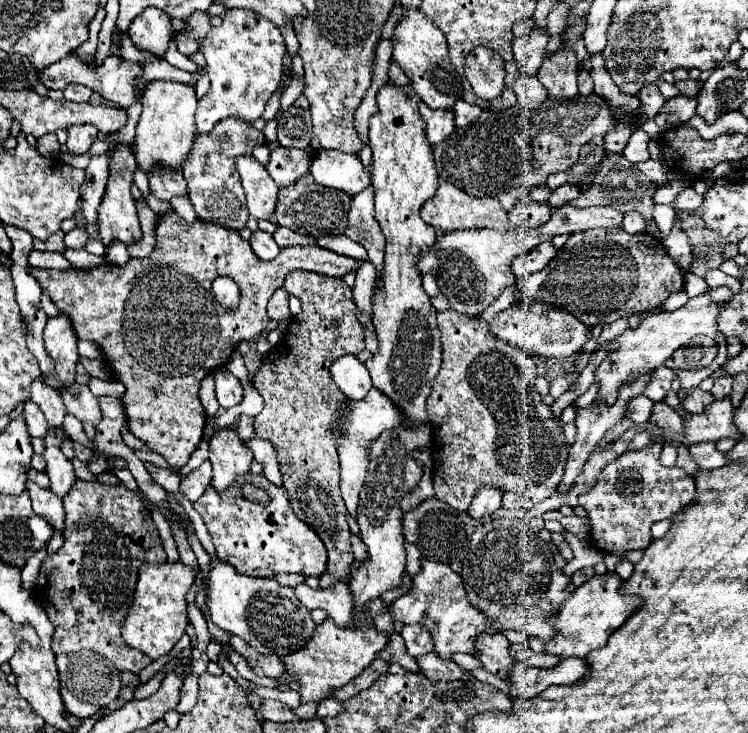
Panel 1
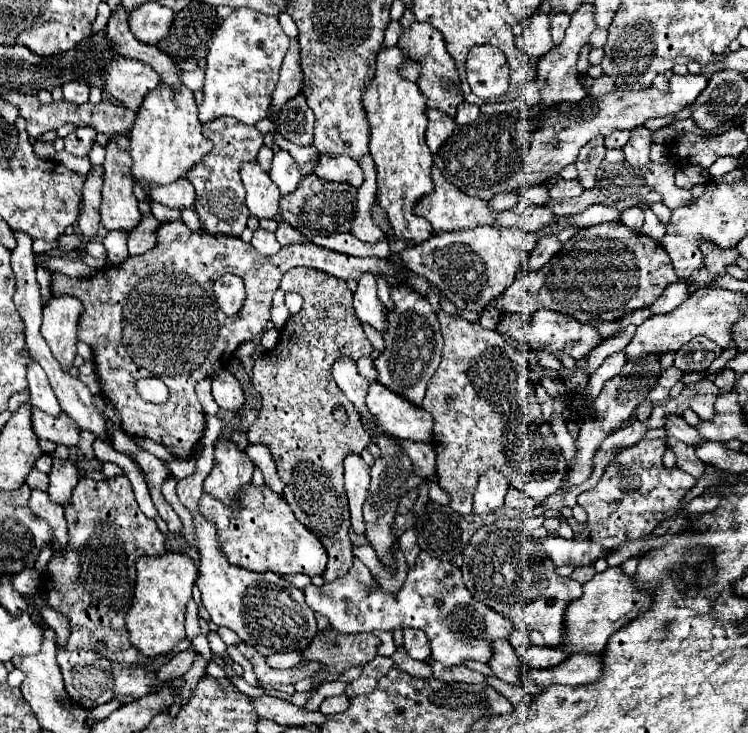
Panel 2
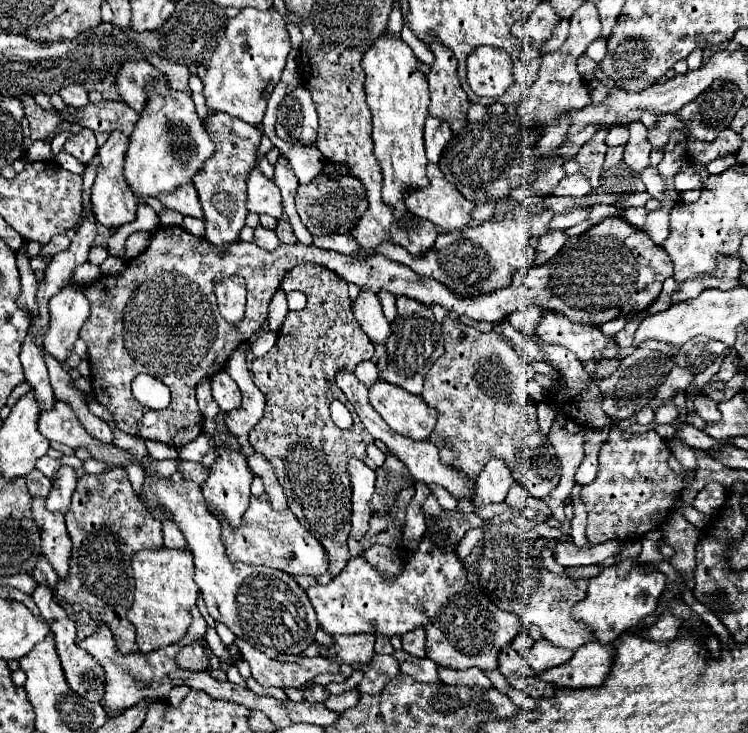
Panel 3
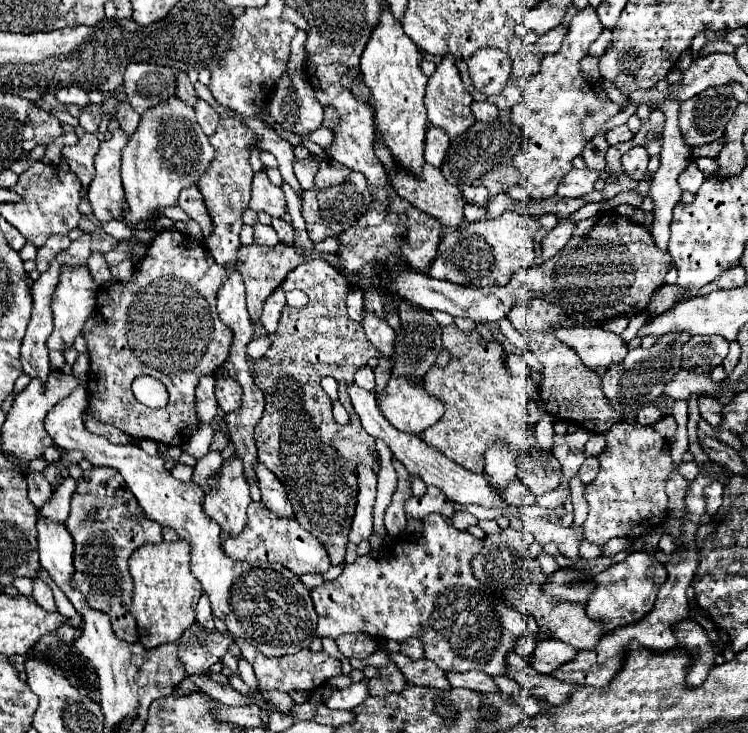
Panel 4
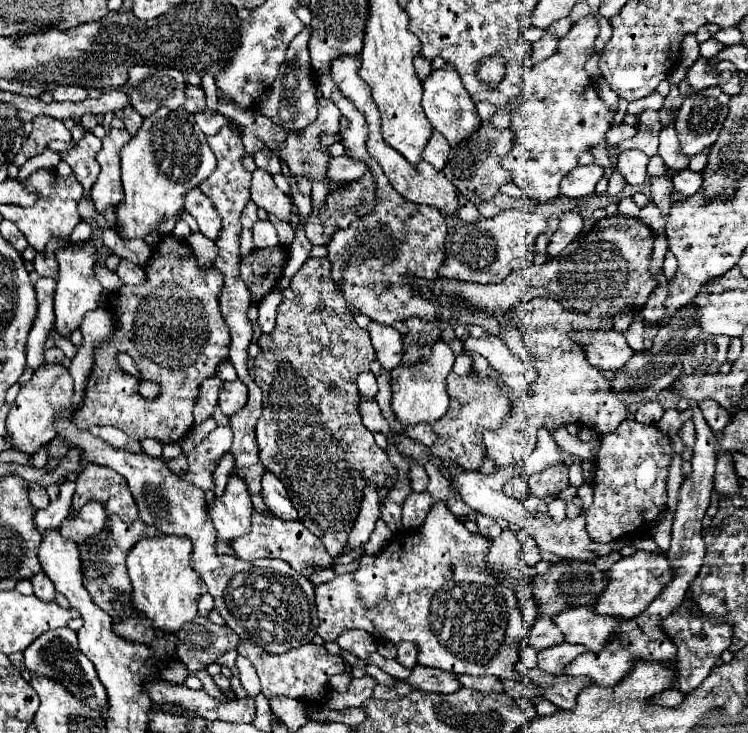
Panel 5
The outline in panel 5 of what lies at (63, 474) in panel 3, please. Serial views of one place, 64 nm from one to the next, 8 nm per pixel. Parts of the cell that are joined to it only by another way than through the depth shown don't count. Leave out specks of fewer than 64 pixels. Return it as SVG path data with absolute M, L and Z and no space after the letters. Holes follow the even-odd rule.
M62 482L60 484L60 492L58 498L52 500L46 508L38 510L34 520L36 520L36 528L40 534L44 534L46 530L54 530L62 524L62 520L68 516L70 512L70 500L74 496L74 482Z

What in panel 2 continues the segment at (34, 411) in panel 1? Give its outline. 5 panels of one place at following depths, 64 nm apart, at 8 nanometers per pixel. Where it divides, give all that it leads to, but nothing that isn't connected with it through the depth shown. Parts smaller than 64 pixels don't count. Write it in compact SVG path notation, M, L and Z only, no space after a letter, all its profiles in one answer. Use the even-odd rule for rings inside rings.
M32 406L32 430L40 438L46 438L64 446L76 446L80 438L80 432L76 430L76 424L70 416L64 416L62 412L58 418L54 418L38 410L36 406Z

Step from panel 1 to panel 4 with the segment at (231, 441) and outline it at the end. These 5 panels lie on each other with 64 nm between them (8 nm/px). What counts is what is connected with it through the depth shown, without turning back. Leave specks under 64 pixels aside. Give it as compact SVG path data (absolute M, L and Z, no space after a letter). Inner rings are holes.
M238 456L226 460L216 472L218 486L206 492L204 510L222 526L222 540L242 532L246 508L252 502L242 460Z

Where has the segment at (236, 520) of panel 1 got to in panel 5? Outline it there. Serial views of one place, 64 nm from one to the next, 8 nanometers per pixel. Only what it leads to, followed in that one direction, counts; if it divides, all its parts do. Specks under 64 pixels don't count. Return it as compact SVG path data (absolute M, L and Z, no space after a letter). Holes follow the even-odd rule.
M252 508L252 530L246 536L236 538L232 542L232 550L234 550L236 558L248 560L248 562L252 562L256 558L280 558L280 560L288 562L296 572L304 572L306 568L314 568L314 566L330 568L334 562L328 556L324 544L320 544L318 536L308 532L298 520L286 522L276 516L264 516L256 508Z

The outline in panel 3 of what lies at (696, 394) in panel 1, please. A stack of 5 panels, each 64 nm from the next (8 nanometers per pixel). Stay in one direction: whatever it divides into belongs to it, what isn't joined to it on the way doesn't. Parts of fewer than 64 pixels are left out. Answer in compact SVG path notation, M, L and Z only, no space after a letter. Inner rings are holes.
M698 394L698 398L694 400L694 410L702 416L704 422L716 422L716 420L720 420L718 404L710 396L706 396L706 394Z

